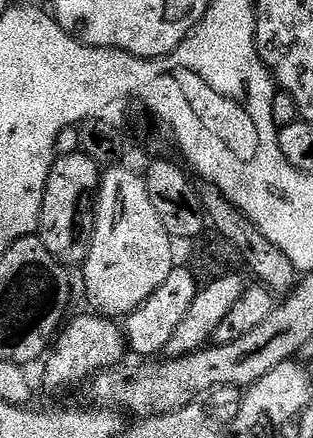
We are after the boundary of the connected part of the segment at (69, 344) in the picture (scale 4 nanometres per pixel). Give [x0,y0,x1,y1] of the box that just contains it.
[44,311,129,393]

